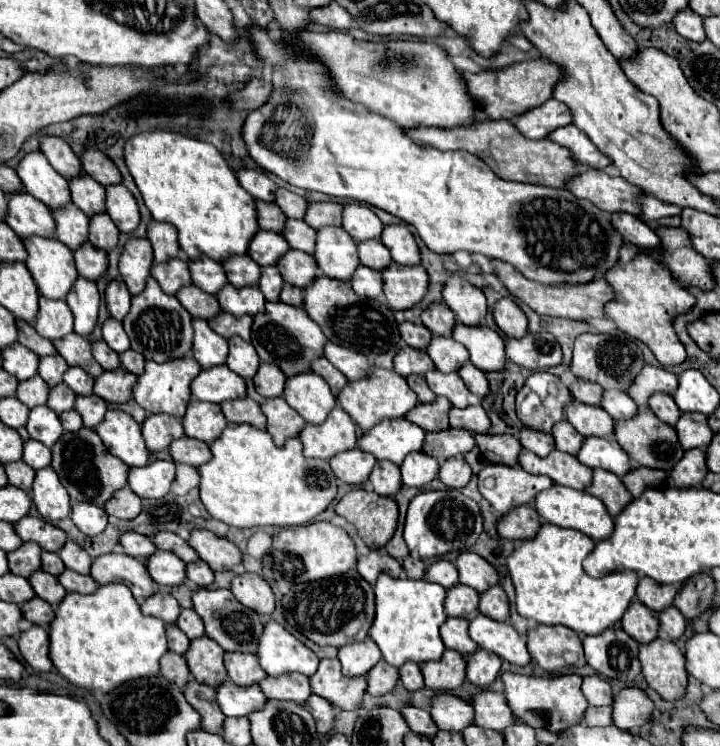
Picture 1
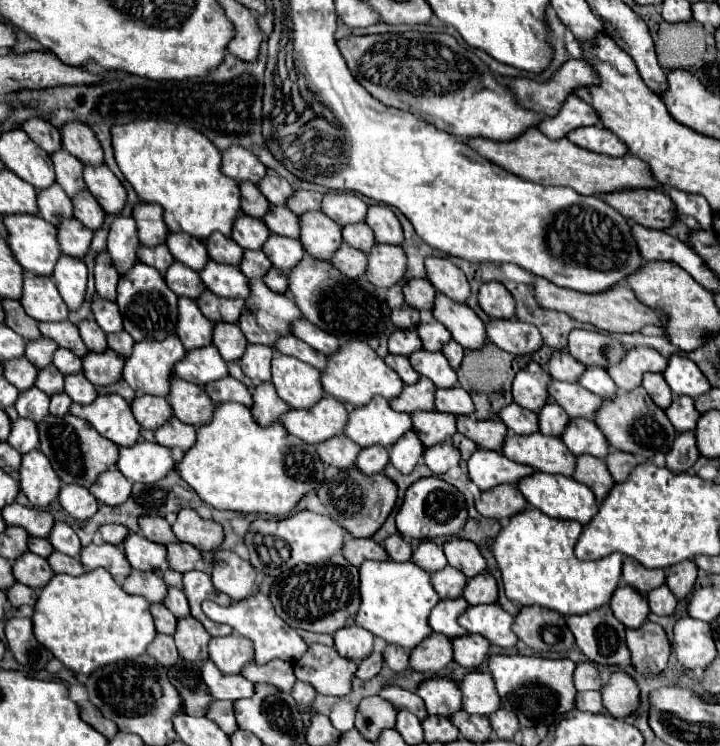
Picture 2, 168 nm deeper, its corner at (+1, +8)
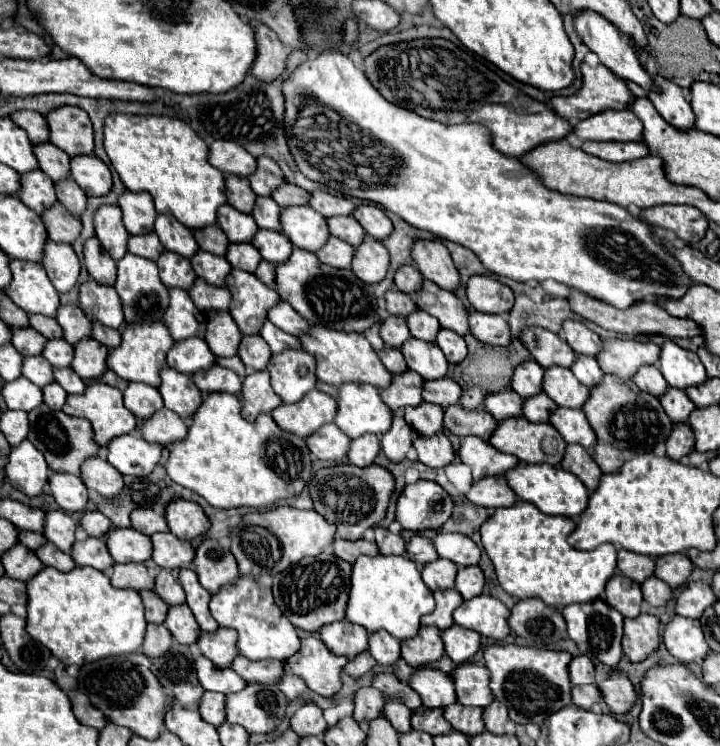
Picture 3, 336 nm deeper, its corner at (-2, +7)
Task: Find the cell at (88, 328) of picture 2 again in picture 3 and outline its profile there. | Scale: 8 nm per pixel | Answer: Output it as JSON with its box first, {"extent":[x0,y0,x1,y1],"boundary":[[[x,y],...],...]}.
{"extent":[54,305,92,345],"boundary":[[[60,305],[54,319],[62,325],[62,331],[64,331],[62,337],[70,345],[74,345],[76,341],[80,341],[84,337],[90,337],[90,325],[92,323],[82,313],[82,309],[78,305]]]}

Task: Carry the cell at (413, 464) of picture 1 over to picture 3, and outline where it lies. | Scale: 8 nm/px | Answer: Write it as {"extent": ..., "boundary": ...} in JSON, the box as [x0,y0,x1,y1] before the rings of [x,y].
{"extent":[380,413,414,463],"boundary":[[[394,413],[390,429],[380,437],[382,451],[386,453],[388,459],[398,463],[406,457],[408,449],[412,447],[412,441],[414,441],[414,431],[410,429],[410,425],[406,425],[402,413]]]}

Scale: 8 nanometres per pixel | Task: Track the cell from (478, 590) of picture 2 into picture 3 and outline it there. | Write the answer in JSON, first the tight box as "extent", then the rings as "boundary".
{"extent":[456,567,484,599],"boundary":[[[460,567],[456,577],[456,589],[464,599],[472,599],[484,589],[484,575],[480,567]]]}

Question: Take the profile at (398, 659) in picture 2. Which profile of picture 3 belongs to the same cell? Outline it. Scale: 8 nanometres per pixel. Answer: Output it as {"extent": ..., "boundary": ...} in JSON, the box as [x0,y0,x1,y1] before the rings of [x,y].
{"extent":[368,629,400,665],"boundary":[[[382,629],[378,633],[370,633],[368,651],[378,665],[394,665],[400,659],[400,643]]]}

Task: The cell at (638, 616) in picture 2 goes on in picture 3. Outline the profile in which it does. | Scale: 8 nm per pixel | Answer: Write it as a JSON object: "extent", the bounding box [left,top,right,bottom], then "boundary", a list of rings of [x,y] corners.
{"extent":[606,575,642,617],"boundary":[[[614,575],[610,583],[606,583],[606,603],[618,609],[624,617],[638,617],[640,615],[640,603],[642,603],[642,591],[636,581],[630,581],[628,577]]]}

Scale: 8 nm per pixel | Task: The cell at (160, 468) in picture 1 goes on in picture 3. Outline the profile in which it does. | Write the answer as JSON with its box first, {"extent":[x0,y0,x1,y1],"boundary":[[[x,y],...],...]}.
{"extent":[108,433,164,477],"boundary":[[[136,433],[114,437],[108,443],[108,463],[116,467],[122,475],[146,477],[152,473],[154,465],[160,463],[164,447],[158,443],[148,443]]]}

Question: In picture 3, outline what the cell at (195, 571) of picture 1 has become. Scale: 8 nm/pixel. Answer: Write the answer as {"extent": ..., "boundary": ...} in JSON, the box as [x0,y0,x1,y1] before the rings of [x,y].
{"extent":[150,533,194,569],"boundary":[[[154,533],[150,535],[154,551],[152,561],[164,569],[178,569],[184,565],[190,565],[194,559],[194,547],[188,541],[182,541],[174,537],[174,533]]]}

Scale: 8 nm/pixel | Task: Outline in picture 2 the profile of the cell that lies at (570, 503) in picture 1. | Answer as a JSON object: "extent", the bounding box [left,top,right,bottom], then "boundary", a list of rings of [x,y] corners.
{"extent":[517,472,599,524],"boundary":[[[535,472],[527,478],[523,478],[517,486],[521,490],[521,494],[525,496],[525,500],[535,506],[537,510],[541,510],[543,514],[551,516],[551,518],[561,518],[561,520],[575,520],[579,524],[589,524],[589,520],[597,514],[599,506],[595,500],[595,494],[591,492],[591,488],[579,484],[573,478],[567,478],[563,474],[545,474],[545,472]]]}

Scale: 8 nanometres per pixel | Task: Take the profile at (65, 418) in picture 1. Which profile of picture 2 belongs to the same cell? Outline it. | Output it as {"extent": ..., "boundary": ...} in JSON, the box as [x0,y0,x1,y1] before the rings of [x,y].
{"extent":[49,392,73,416],"boundary":[[[65,392],[55,394],[55,396],[51,396],[51,406],[49,406],[49,412],[51,412],[53,416],[67,416],[67,414],[69,414],[71,404],[73,404],[73,400],[71,400]]]}

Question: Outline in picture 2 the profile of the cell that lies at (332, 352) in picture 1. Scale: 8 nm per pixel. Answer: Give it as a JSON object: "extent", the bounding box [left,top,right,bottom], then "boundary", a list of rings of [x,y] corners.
{"extent":[293,320,341,356],"boundary":[[[299,320],[293,324],[293,334],[297,338],[301,338],[303,342],[307,342],[311,348],[315,348],[317,352],[323,352],[325,356],[333,356],[335,352],[339,352],[341,344],[335,336],[323,332],[321,328],[317,328],[315,324],[307,322],[307,320]]]}

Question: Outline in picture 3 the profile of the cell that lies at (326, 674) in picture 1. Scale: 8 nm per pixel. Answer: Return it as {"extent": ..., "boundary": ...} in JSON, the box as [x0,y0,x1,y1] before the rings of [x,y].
{"extent":[284,637,346,697],"boundary":[[[306,637],[302,639],[300,651],[284,661],[284,671],[302,677],[318,695],[332,697],[342,687],[340,673],[346,661],[346,657],[330,653],[320,639]]]}

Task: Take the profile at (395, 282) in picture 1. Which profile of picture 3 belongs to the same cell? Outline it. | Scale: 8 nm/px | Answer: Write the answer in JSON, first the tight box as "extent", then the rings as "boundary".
{"extent":[350,235,390,285],"boundary":[[[366,235],[362,245],[354,249],[354,261],[350,269],[358,279],[374,285],[386,277],[388,265],[390,265],[390,255],[386,247],[380,245],[380,241],[376,241],[374,237]]]}

